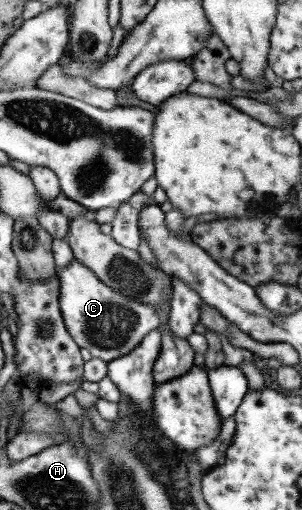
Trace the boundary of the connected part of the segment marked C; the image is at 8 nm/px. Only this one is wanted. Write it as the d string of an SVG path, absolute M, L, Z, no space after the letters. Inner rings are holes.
M72 257L70 263L66 263L66 265L62 265L60 269L56 270L55 276L58 278L58 282L60 282L57 300L58 311L66 328L66 333L72 338L78 350L84 348L84 350L90 353L92 358L98 358L104 362L120 358L124 354L131 352L140 343L140 340L148 335L148 332L157 329L159 323L152 305L136 302L130 299L130 297L112 290L100 282L100 279L96 278L92 270L82 265L74 257Z

